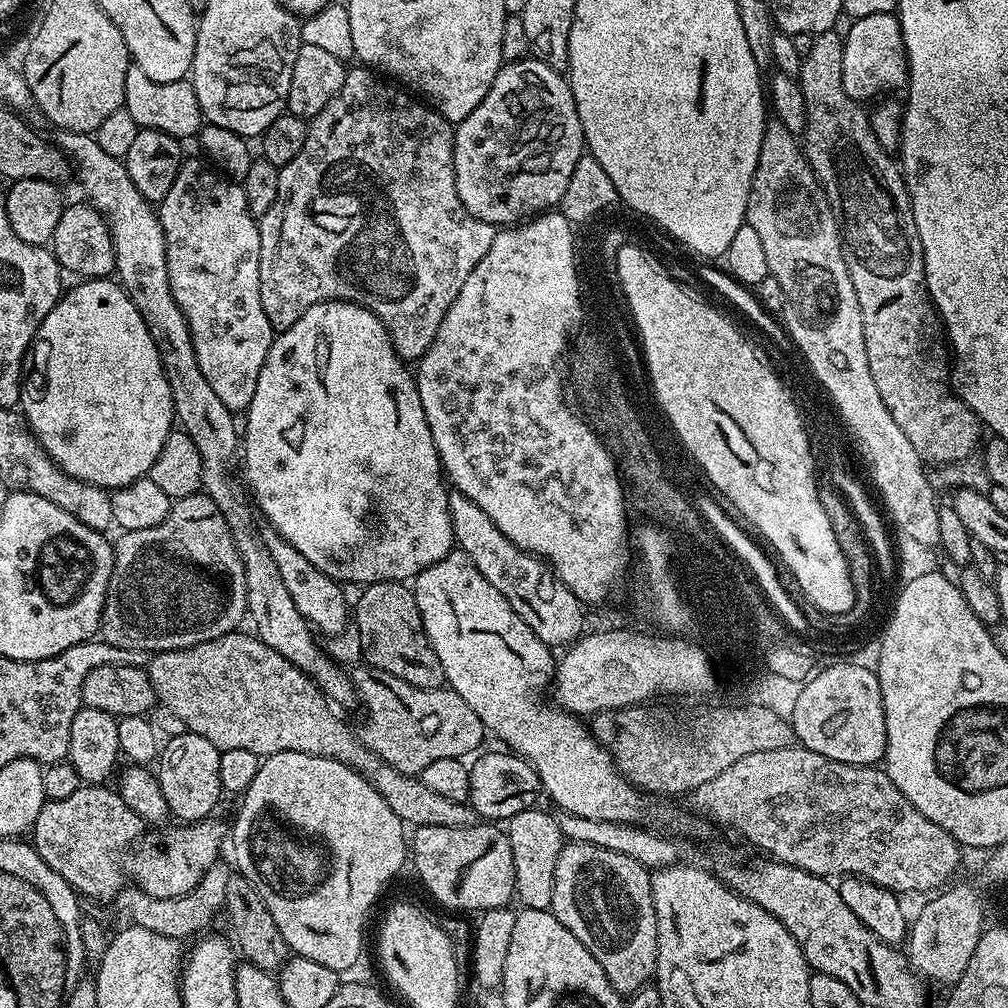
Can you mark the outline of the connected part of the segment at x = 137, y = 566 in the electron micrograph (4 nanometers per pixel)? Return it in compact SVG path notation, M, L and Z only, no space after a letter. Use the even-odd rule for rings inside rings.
M208 495L175 501L170 514L150 530L121 531L119 535L114 540L112 573L100 615L99 635L107 644L155 654L217 640L243 625L248 611L246 570L226 518Z

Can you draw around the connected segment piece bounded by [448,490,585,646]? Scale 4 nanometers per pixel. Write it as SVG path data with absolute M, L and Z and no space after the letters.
M452 490L448 493L448 505L452 534L459 551L472 559L482 578L486 578L486 582L490 582L490 586L494 586L494 590L510 602L512 609L520 615L522 622L526 622L526 626L530 626L530 630L534 630L536 637L549 646L568 646L579 640L585 631L585 609L555 572L546 565L533 563L530 554L506 539L502 530L498 530L498 526L494 526L494 522L490 522L490 518L486 518L486 514L470 502L470 498Z

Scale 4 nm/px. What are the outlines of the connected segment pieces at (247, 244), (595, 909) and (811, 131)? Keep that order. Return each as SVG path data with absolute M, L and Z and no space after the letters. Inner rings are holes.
M185 159L181 163L178 170L178 178L174 178L174 186L170 186L170 194L166 194L166 198L159 201L158 204L160 225L166 238L166 274L170 278L170 290L174 294L174 302L178 302L178 306L188 323L190 338L194 342L194 358L198 358L198 366L202 369L202 375L206 378L206 382L210 382L210 387L213 388L214 394L218 394L222 406L226 406L234 414L240 414L248 409L250 402L254 398L254 390L258 390L258 374L262 374L262 366L266 362L266 354L270 350L274 339L274 330L266 318L266 310L262 310L262 294L258 286L260 226L257 217L252 216L246 206L246 194L244 193L243 183L221 174L215 167L209 166L203 159L200 160Z
M565 843L564 849L558 854L558 866L554 866L554 894L552 895L552 907L550 909L553 916L558 918L558 922L562 922L562 926L566 926L566 930L570 930L570 934L574 934L574 938L578 938L578 942L582 942L582 946L586 946L586 950L590 950L590 954L594 954L594 958L598 962L598 966L602 966L602 970L606 974L606 978L610 982L610 986L614 986L614 990L619 996L631 998L645 987L644 984L653 979L656 975L656 911L654 910L654 902L652 901L652 877L649 869L644 868L634 858L626 858L626 854L614 854L614 850L602 850L602 846L590 846L589 844Z
M832 31L820 32L811 37L809 44L812 45L803 53L798 77L808 111L802 147L804 157L824 188L832 213L838 217L844 261L862 312L870 374L894 422L910 439L911 446L917 450L923 462L932 466L955 462L979 447L982 425L952 389L950 348L943 321L924 284L924 255L918 238L918 226L914 226L908 187L904 185L897 161L888 157L891 156L889 149L882 147L878 138L874 138L874 130L868 121L869 113L863 112L860 109L863 108L861 101L852 100L850 94L846 94L846 86L842 86L844 38Z

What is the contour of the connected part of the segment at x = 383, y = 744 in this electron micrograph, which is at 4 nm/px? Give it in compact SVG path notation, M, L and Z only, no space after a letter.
M363 667L354 672L356 694L368 715L362 739L369 750L394 766L394 770L419 777L430 762L438 762L441 758L468 758L477 751L475 748L486 737L484 723L453 688L410 686L410 682L402 682L402 678L386 674L386 670Z

